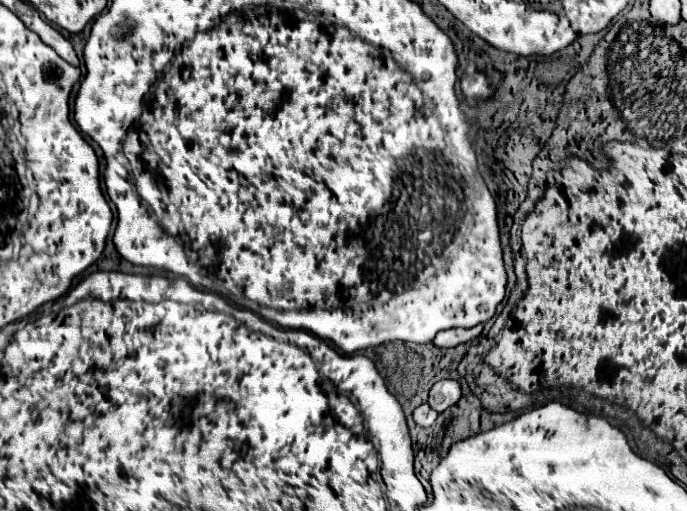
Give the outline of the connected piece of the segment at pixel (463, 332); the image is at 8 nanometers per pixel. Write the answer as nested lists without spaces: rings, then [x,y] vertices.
[[[474,326],[474,328],[450,328],[450,330],[444,330],[440,334],[436,334],[436,338],[432,340],[434,346],[438,348],[454,348],[458,344],[466,344],[474,338],[478,338],[482,332],[482,326]]]

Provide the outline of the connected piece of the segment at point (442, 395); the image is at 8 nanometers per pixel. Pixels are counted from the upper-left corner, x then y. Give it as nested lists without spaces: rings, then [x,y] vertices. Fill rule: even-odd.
[[[440,380],[440,382],[436,382],[432,386],[430,396],[428,396],[428,404],[436,412],[444,412],[446,408],[454,406],[460,396],[462,396],[462,392],[460,392],[460,384],[458,382],[454,382],[454,380]]]

